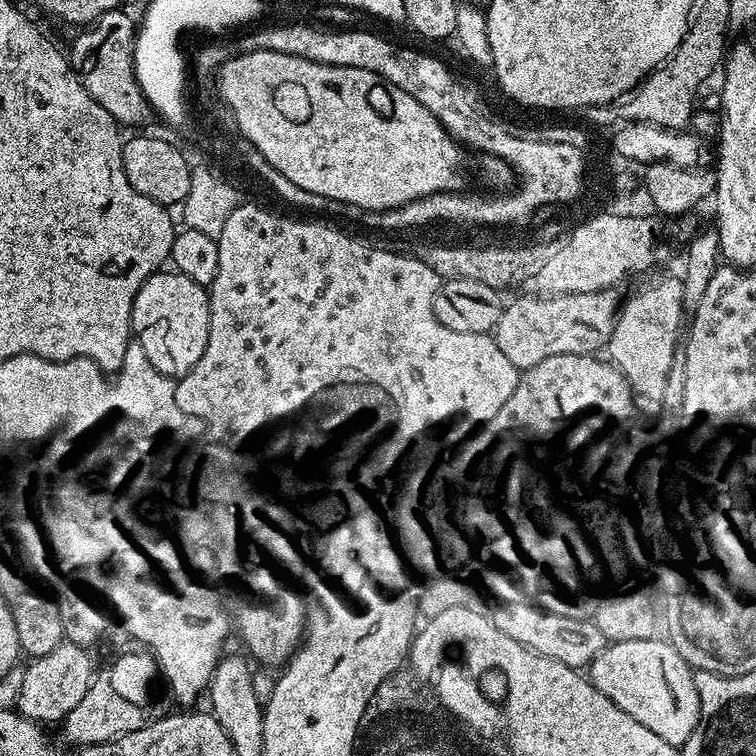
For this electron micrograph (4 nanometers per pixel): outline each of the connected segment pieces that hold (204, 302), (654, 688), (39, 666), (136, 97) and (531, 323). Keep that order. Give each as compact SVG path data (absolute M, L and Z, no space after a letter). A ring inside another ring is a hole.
M175 270L153 272L134 298L131 331L134 333L135 343L146 354L150 366L154 366L154 370L158 370L163 376L182 377L190 371L194 362L198 362L198 358L202 358L202 350L206 350L208 341L209 322L208 292L205 285L190 282L190 278Z
M667 639L609 643L588 665L586 672L592 687L612 699L618 710L654 730L662 742L682 746L694 726L698 726L700 699L698 686L694 686L694 669Z
M65 642L50 654L33 659L20 682L15 709L33 723L63 721L93 683L94 662L91 656L87 649Z
M124 10L107 12L96 21L83 29L84 32L72 44L70 63L80 86L85 88L94 98L98 106L106 114L112 116L117 125L140 124L150 115L150 107L143 90L136 81L135 66L133 64L133 48L135 46L137 25Z
M603 288L601 292L582 294L531 294L518 297L513 304L505 303L504 313L494 329L498 350L521 370L538 366L542 358L554 358L558 354L586 356L599 353L611 338L621 308L621 297L615 294L611 288Z

